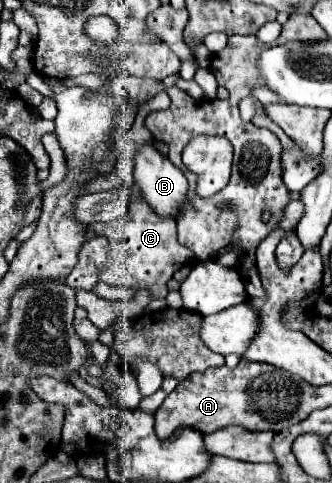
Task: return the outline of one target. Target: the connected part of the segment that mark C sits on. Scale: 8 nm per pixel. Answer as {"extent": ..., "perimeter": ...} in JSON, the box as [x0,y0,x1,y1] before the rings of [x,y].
{"extent":[89,185,195,299],"perimeter":[[[133,185],[133,205],[129,205],[129,211],[123,219],[115,219],[105,225],[89,225],[91,231],[95,231],[101,237],[107,237],[109,243],[115,245],[109,265],[105,265],[99,273],[99,279],[111,287],[127,287],[133,293],[147,289],[153,299],[165,298],[168,294],[167,279],[179,269],[179,265],[187,265],[195,259],[195,253],[183,247],[177,241],[177,227],[175,219],[169,217],[157,217],[149,205],[145,205],[145,199],[141,197],[141,189]]]}

